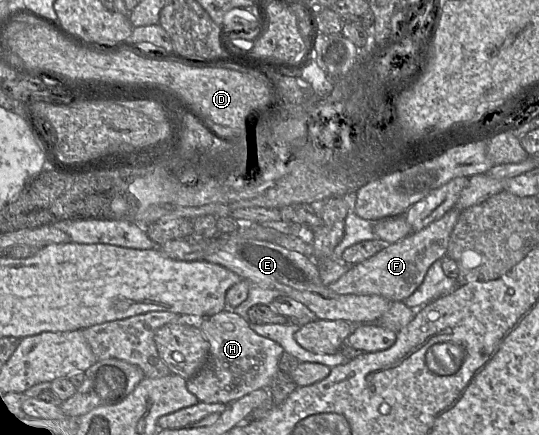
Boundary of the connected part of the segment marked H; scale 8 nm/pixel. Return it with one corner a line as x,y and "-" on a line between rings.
223,310
196,321
210,345
205,366
191,379
187,389
202,403
230,404
258,389
267,389
274,375
280,371
278,362
284,349
268,338
256,334
239,315

